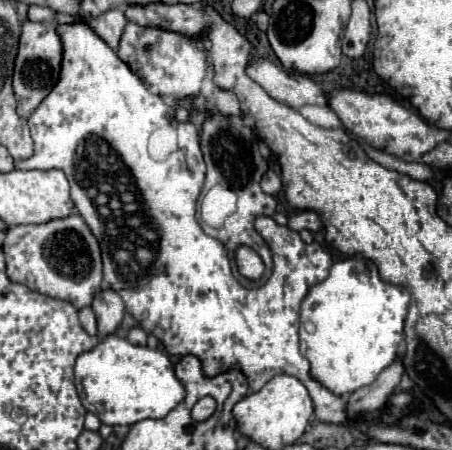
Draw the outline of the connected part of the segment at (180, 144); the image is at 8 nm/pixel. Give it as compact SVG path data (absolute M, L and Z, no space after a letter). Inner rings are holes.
M78 22L78 24L62 24L62 26L56 26L58 28L58 34L62 38L62 44L64 44L64 58L62 58L62 72L60 72L60 80L58 84L52 88L52 92L44 98L44 102L34 110L34 114L28 118L28 126L30 126L30 132L32 132L32 140L34 140L34 156L28 158L28 160L18 160L16 162L16 168L18 170L52 170L52 168L60 168L66 172L66 178L70 182L70 188L72 188L72 200L76 204L76 210L80 212L80 216L86 220L86 224L90 226L90 230L94 232L94 236L100 240L100 248L102 248L102 260L104 260L104 280L110 284L110 288L114 292L118 292L126 304L126 310L138 320L138 324L146 330L146 334L152 334L160 340L160 344L166 348L168 354L172 356L196 356L200 362L202 362L202 372L212 378L220 372L226 372L226 370L242 370L242 374L246 374L246 380L248 380L248 386L252 392L260 390L270 378L278 376L278 374L290 374L294 378L298 378L310 392L314 404L316 404L316 416L320 422L330 422L330 424L346 424L346 402L344 398L340 396L334 396L330 390L326 390L324 386L320 386L318 382L314 382L310 378L310 364L308 360L300 354L299 349L299 312L300 304L302 304L302 298L306 296L306 292L322 282L322 278L326 278L326 274L330 272L330 268L333 264L330 253L318 242L312 242L312 244L306 244L302 242L302 238L298 236L298 232L290 230L288 226L280 226L274 222L274 218L270 216L262 216L258 218L258 232L260 236L268 242L270 250L272 250L273 270L271 277L268 278L268 282L258 288L258 290L246 290L240 286L240 282L236 282L236 278L232 276L232 270L230 270L230 262L228 262L228 256L226 256L226 250L222 246L222 242L206 236L202 232L202 228L198 226L196 222L196 206L198 198L202 193L202 184L204 184L206 176L206 164L203 159L200 147L200 135L197 128L189 121L178 122L174 118L174 110L172 108L166 108L164 100L152 92L148 92L148 88L140 82L140 78L128 68L128 64L124 64L118 56L116 56L116 50L112 50L98 34L94 34L94 30L90 30L84 22Z

